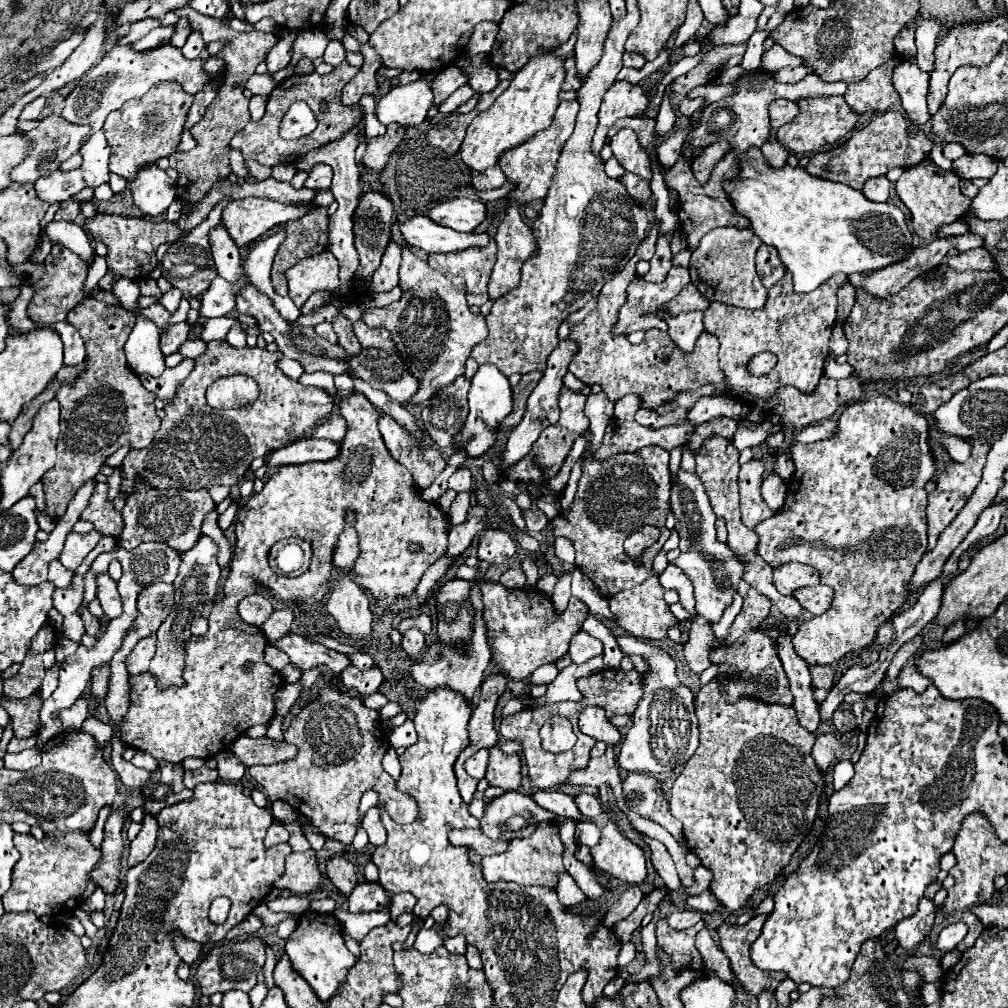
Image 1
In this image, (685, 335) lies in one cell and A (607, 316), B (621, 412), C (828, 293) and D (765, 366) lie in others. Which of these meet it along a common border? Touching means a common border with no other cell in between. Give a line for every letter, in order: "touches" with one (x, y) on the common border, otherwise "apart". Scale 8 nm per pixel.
A: touches (681, 348)
B: apart
C: touches (703, 321)
D: apart

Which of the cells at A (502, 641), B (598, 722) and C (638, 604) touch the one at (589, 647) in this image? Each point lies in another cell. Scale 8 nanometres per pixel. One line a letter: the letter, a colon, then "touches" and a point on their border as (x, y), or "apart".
A: touches (570, 640)
B: apart
C: apart

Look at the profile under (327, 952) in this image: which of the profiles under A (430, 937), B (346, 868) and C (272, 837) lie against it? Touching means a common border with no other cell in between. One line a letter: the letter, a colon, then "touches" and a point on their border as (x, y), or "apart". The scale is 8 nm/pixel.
A: apart
B: apart
C: apart

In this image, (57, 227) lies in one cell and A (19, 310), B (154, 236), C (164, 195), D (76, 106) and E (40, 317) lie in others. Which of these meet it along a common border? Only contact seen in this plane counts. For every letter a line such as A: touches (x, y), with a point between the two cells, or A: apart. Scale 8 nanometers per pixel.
A: apart
B: touches (87, 234)
C: apart
D: apart
E: touches (72, 252)

